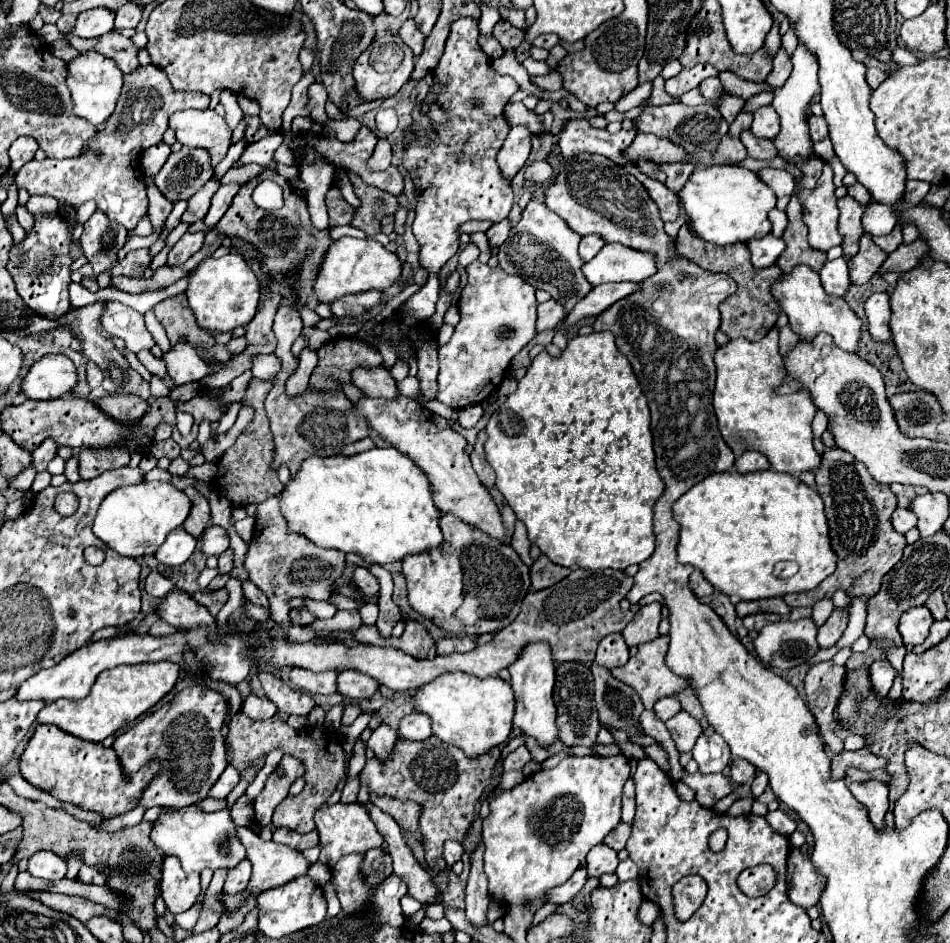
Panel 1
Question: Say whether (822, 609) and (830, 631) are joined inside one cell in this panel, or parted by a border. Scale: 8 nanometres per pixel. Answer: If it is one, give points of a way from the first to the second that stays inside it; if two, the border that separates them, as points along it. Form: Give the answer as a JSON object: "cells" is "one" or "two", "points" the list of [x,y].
{"cells":"two","points":[[818,628],[819,626],[824,625],[824,623],[830,618],[830,615],[834,612],[835,608]]}

